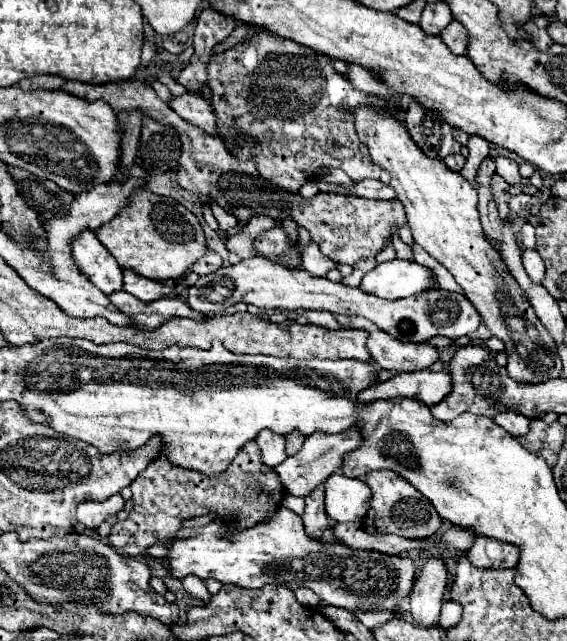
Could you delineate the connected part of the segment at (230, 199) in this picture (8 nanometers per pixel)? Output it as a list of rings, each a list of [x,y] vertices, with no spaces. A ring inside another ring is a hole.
[[[68,80],[64,84],[64,90],[90,102],[104,100],[116,112],[144,110],[144,114],[150,116],[152,120],[164,122],[164,126],[172,126],[180,134],[180,142],[182,142],[176,180],[184,190],[194,192],[198,196],[202,194],[214,196],[214,200],[226,212],[234,214],[238,224],[246,224],[252,216],[258,216],[258,214],[272,216],[278,224],[284,216],[290,216],[292,220],[296,220],[298,226],[304,226],[310,232],[310,238],[320,246],[320,252],[338,264],[354,266],[362,258],[374,258],[388,244],[388,240],[392,240],[394,226],[402,226],[406,222],[404,210],[398,200],[368,200],[368,198],[358,198],[350,194],[332,194],[332,192],[328,194],[318,192],[314,198],[304,198],[300,194],[292,194],[288,190],[268,186],[268,182],[260,178],[256,170],[256,162],[252,162],[252,158],[244,162],[238,160],[222,142],[222,138],[204,134],[196,126],[176,116],[174,110],[170,110],[170,106],[164,104],[156,96],[152,86],[146,82],[126,80],[126,82],[104,84],[104,86],[92,86],[92,84]]]

